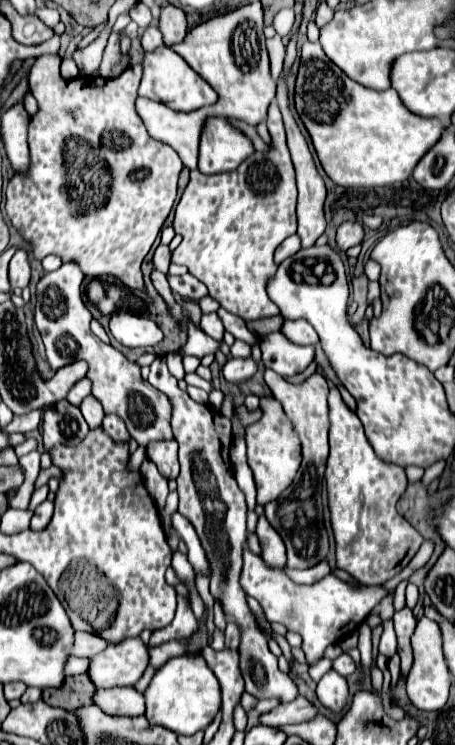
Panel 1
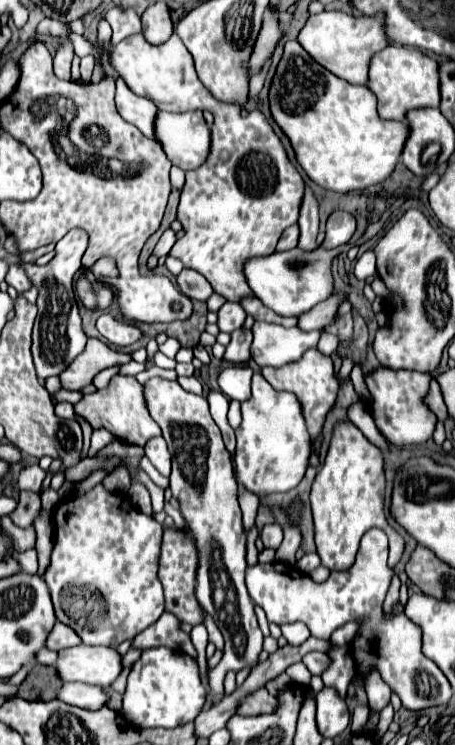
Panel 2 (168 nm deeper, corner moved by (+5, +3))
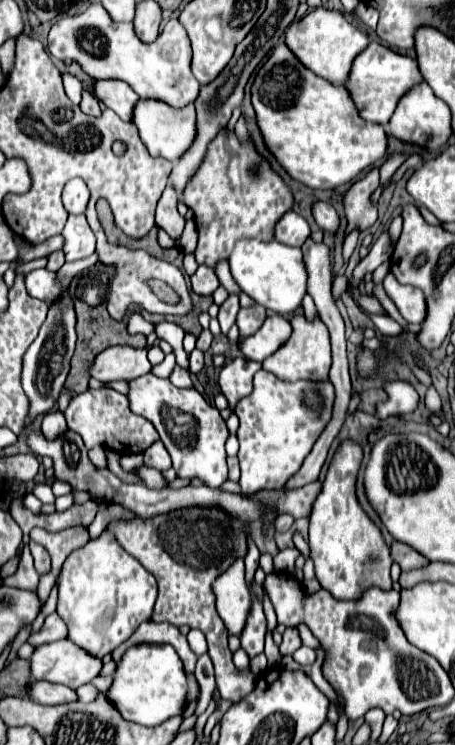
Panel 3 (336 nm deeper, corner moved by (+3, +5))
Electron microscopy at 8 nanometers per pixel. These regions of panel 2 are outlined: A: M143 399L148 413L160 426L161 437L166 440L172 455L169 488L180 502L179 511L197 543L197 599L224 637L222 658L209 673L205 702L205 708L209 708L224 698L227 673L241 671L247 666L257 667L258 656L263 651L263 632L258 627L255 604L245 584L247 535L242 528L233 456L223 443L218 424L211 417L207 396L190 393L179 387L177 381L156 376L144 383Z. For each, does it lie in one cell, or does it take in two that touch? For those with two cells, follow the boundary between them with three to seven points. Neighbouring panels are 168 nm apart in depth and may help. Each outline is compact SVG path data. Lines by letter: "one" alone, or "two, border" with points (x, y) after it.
A: one

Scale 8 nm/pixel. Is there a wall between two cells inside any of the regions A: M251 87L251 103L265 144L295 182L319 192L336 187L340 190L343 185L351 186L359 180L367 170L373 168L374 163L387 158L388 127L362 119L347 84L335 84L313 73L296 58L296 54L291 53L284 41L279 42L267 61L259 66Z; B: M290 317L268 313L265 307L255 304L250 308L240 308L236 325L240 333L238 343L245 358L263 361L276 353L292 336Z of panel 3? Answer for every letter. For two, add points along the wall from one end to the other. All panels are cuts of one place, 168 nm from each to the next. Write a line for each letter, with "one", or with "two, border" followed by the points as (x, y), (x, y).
A: one
B: two, border (268, 313), (254, 333), (240, 340)

